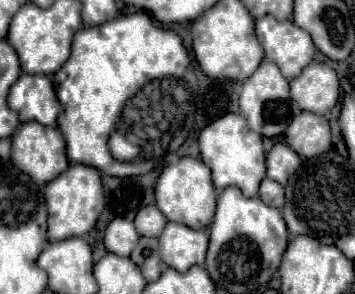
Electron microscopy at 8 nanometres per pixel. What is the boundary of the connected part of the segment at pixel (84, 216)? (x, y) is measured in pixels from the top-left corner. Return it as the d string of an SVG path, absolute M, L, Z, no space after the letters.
M71 164L63 174L59 174L53 182L45 186L45 204L48 212L47 236L49 240L61 240L61 238L87 234L95 226L101 210L105 208L101 174L93 166Z

